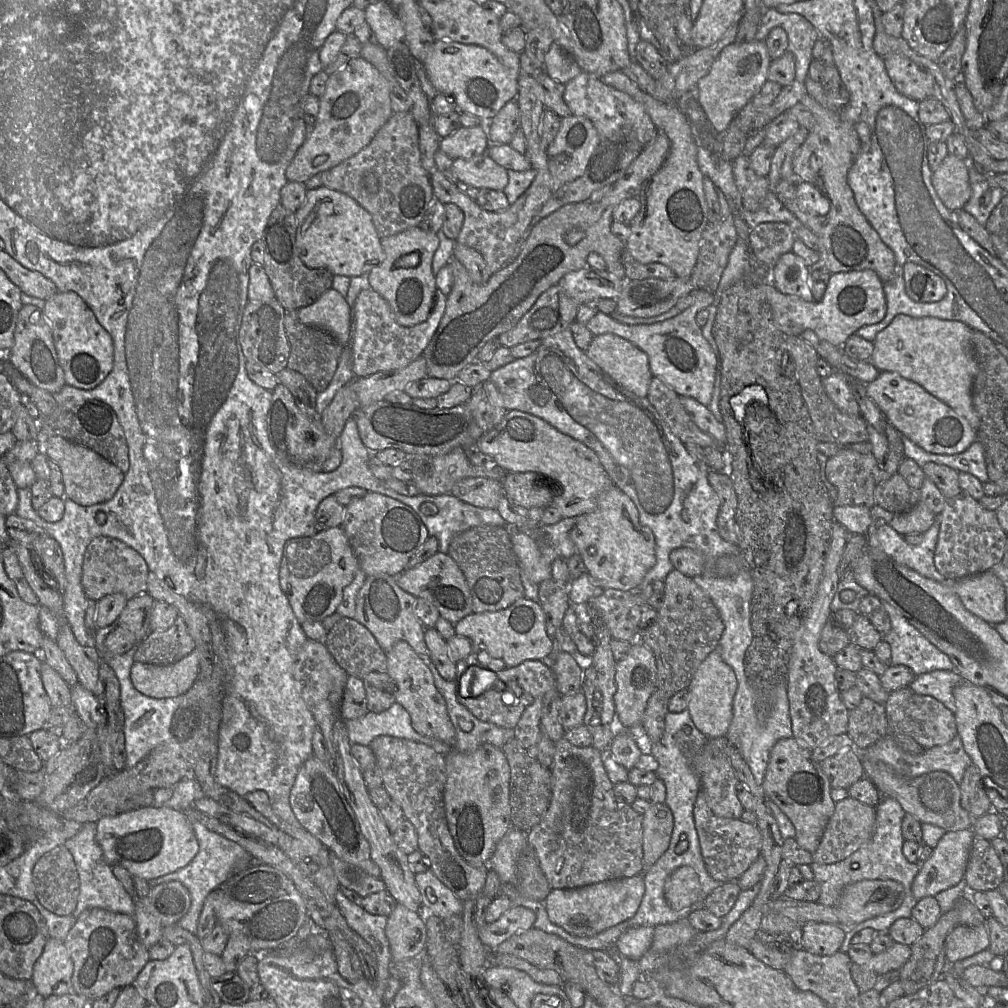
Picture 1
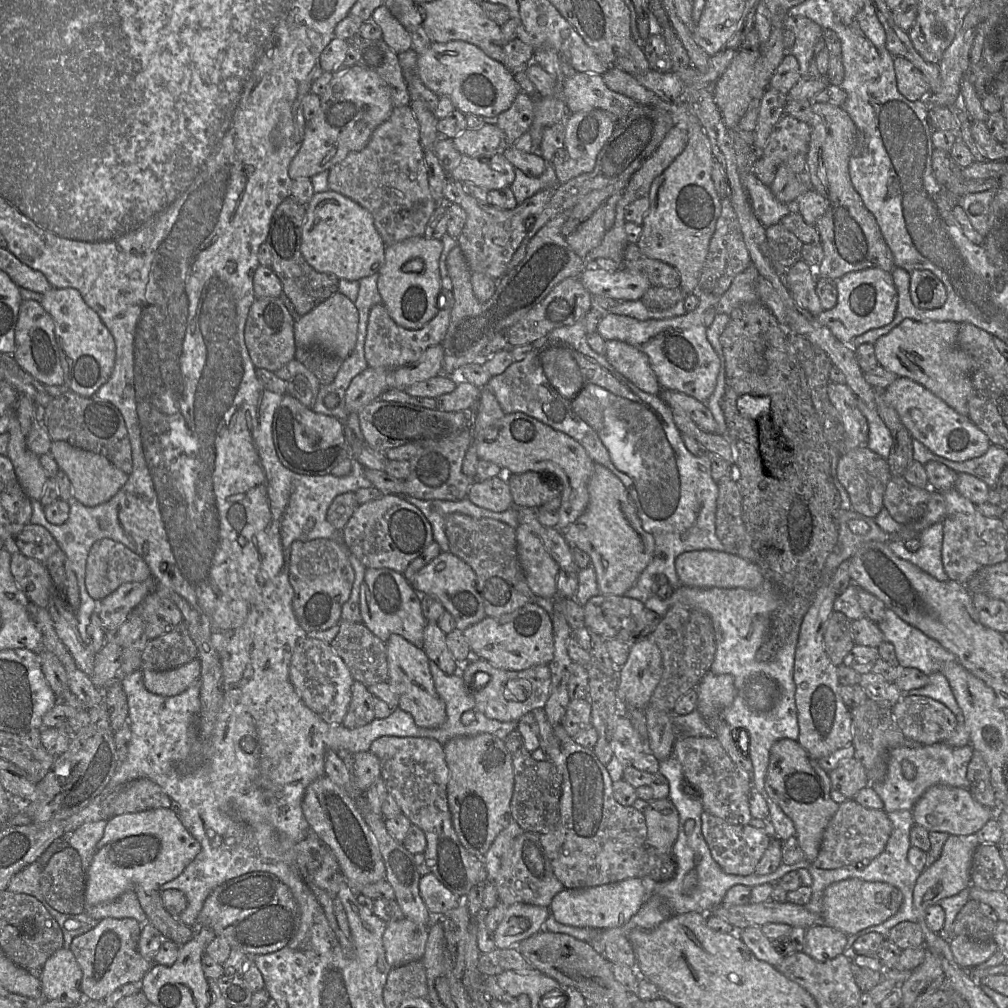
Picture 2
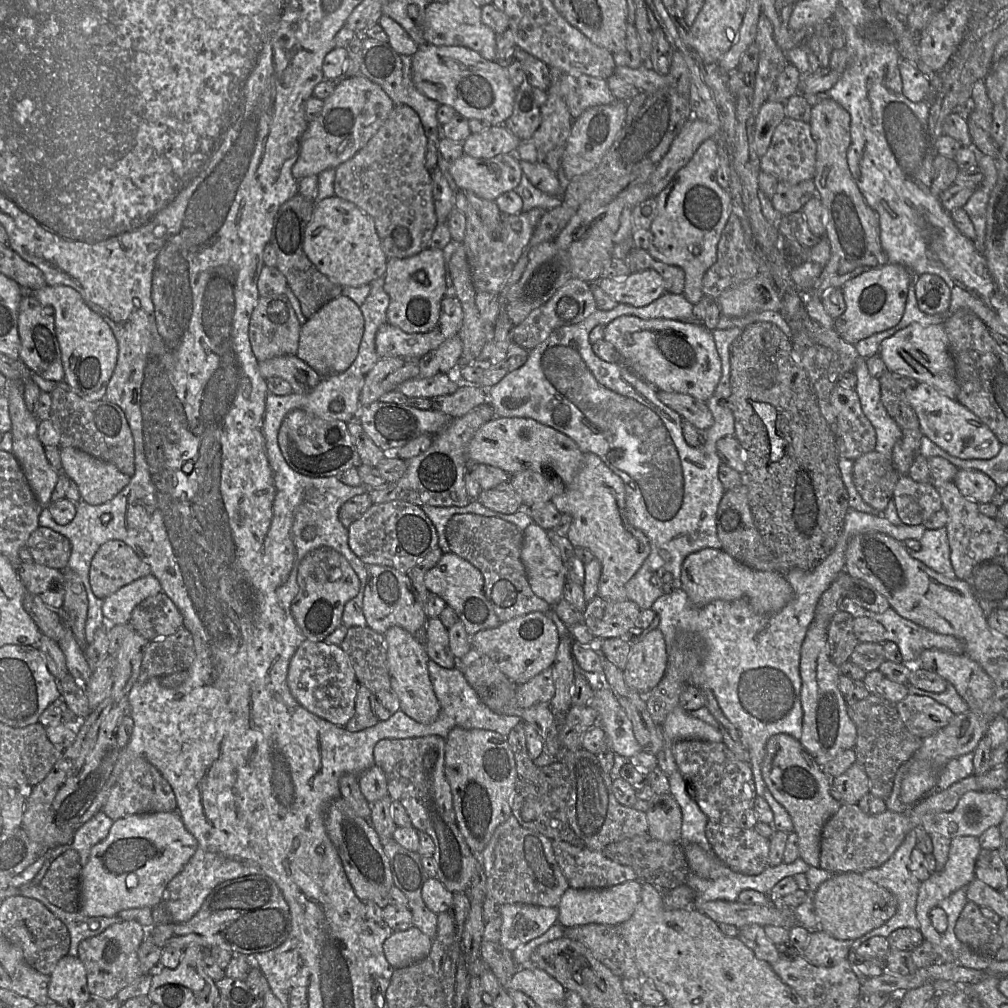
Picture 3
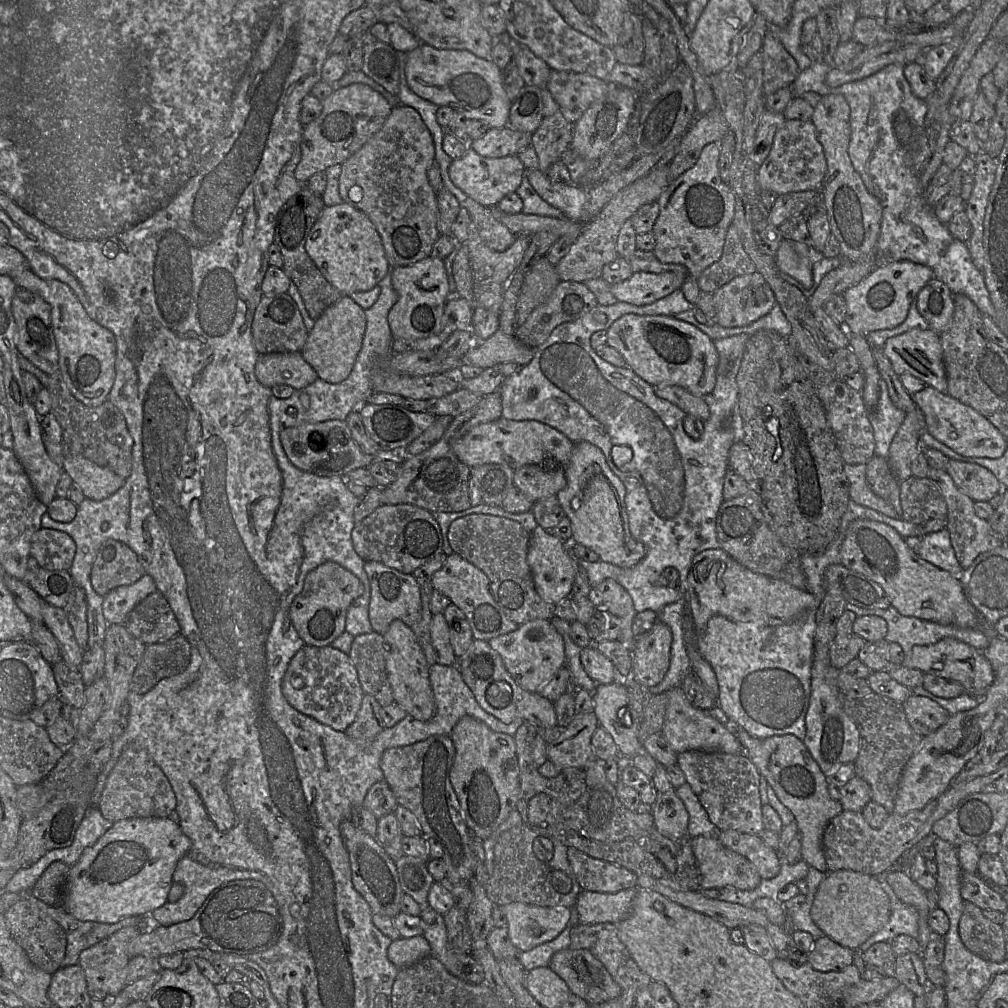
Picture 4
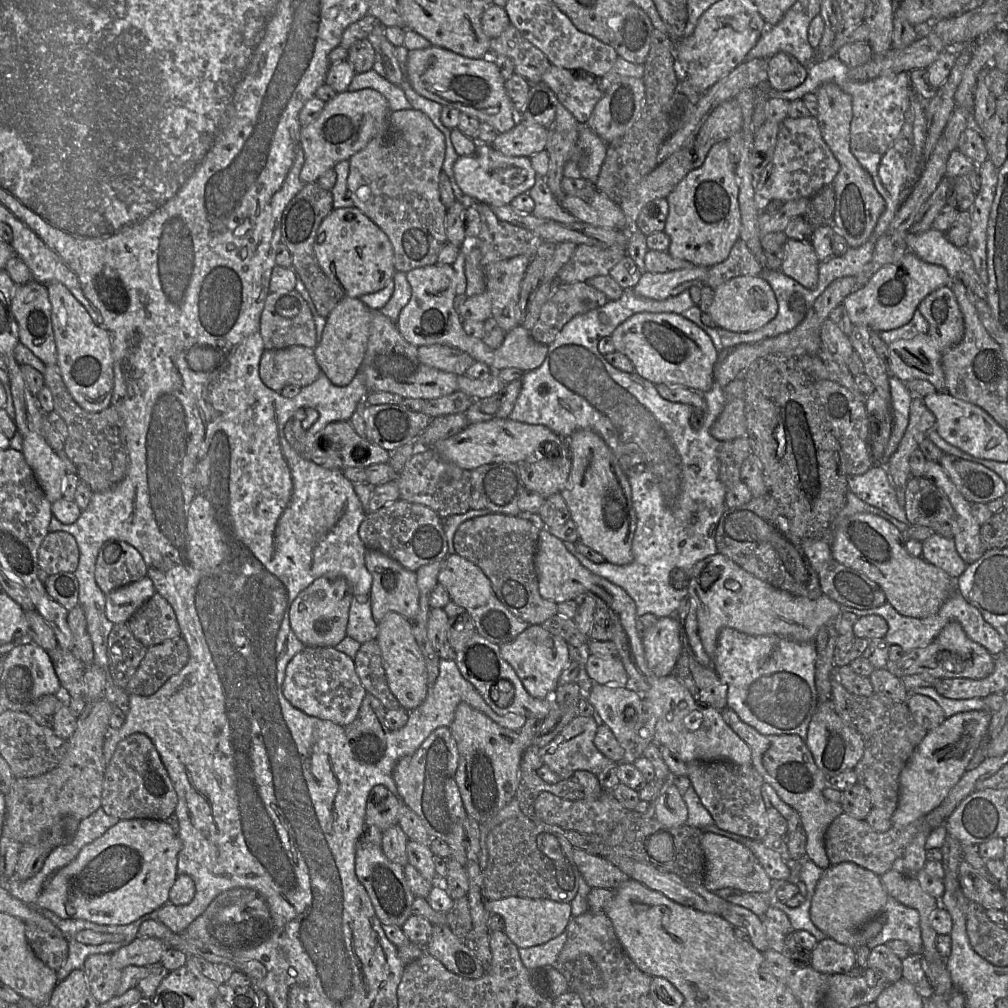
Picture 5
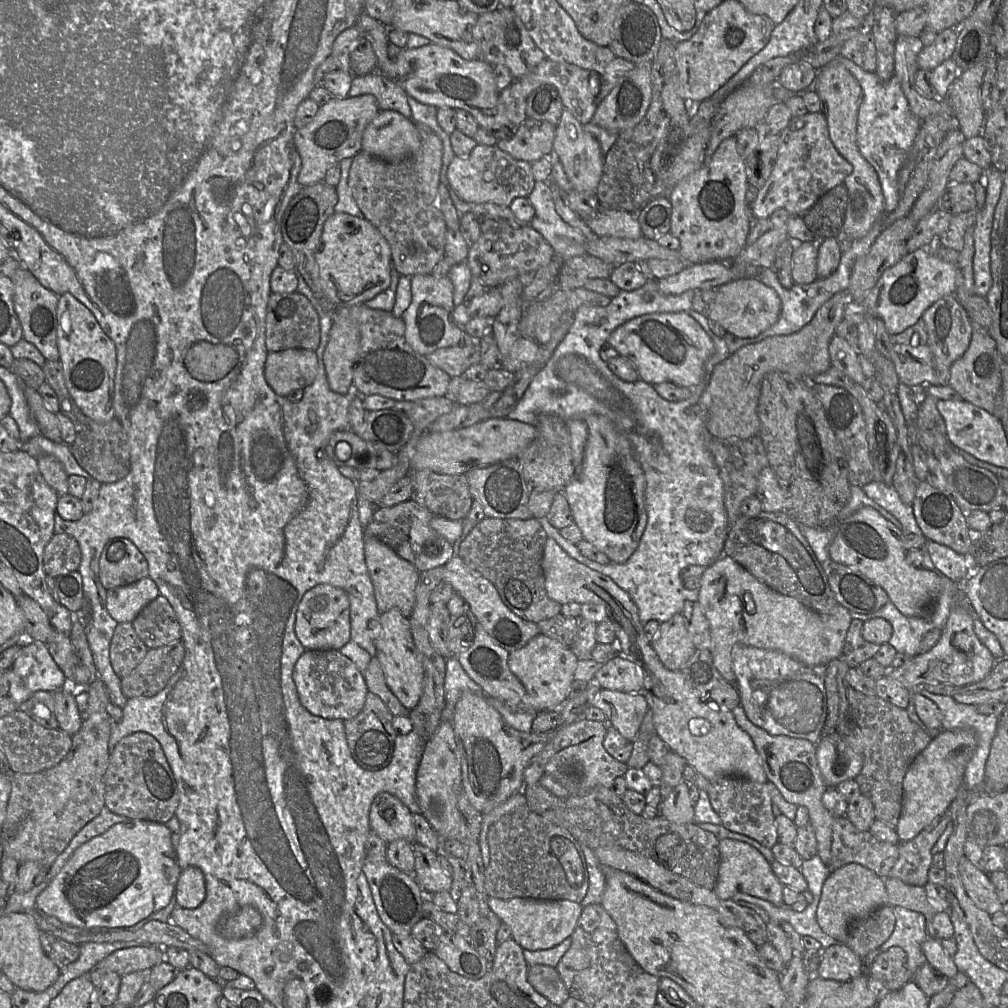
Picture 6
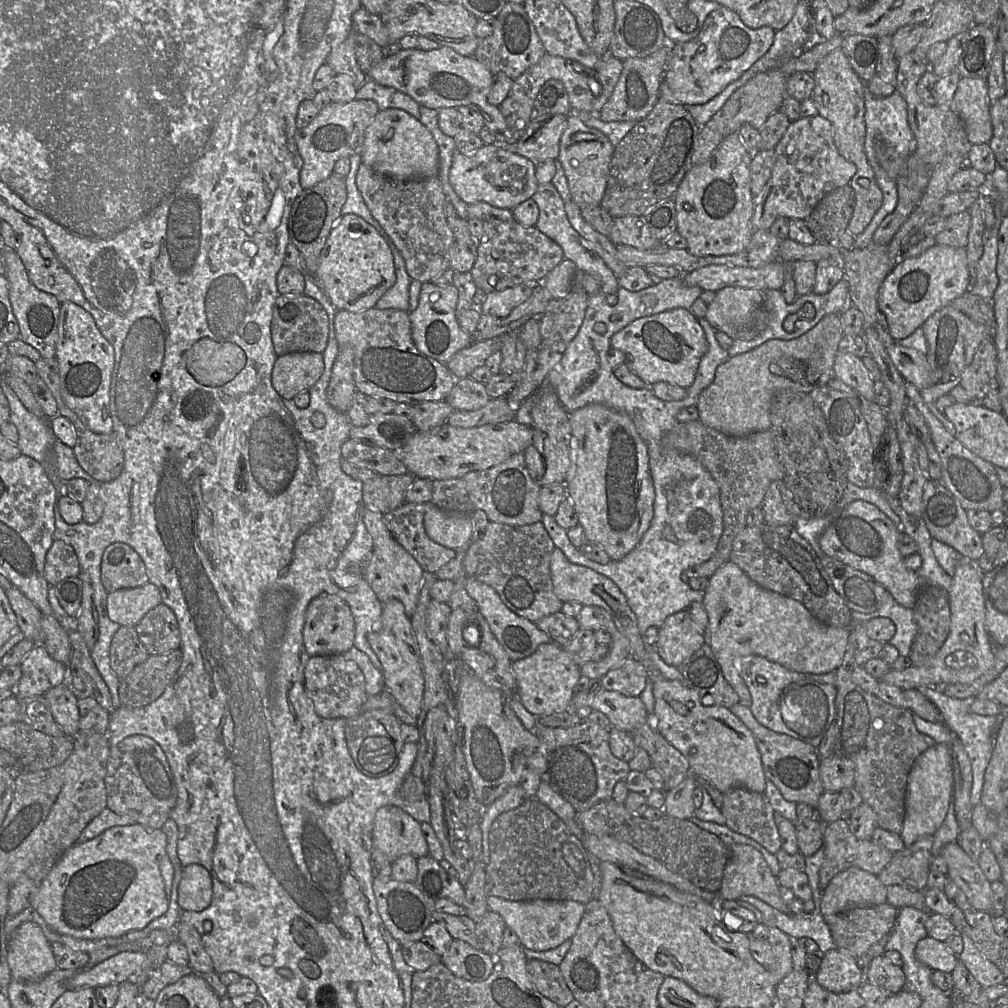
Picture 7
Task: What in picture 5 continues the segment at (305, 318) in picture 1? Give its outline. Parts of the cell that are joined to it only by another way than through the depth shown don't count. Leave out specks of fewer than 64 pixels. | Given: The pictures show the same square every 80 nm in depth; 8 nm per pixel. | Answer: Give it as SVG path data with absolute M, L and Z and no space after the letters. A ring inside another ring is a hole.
M344 296L338 305L326 317L326 324L323 329L321 339L314 348L314 354L321 371L335 386L343 387L348 385L360 368L368 342L371 311L379 310L369 309L358 298Z

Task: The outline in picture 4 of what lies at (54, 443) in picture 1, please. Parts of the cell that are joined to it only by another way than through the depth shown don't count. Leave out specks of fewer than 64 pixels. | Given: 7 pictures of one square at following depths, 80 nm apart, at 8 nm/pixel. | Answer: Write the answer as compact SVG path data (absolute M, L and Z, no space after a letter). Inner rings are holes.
M65 456L63 472L81 488L85 498L101 501L117 492L126 478L80 456Z

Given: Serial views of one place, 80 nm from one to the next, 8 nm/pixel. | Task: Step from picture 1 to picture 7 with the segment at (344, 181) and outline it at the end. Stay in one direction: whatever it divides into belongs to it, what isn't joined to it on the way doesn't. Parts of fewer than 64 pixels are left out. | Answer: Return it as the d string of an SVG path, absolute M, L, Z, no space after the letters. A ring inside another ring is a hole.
M361 164L356 174L356 186L372 216L381 225L405 261L409 276L421 284L431 282L450 266L450 248L456 242L445 214L446 196L438 176L427 179L398 181L381 175L365 164Z

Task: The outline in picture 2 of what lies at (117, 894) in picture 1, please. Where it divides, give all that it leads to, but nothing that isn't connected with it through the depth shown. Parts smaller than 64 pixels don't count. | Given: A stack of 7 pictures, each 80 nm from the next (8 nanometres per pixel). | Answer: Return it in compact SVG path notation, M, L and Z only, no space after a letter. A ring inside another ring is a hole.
M107 820L88 822L70 833L66 846L71 846L77 850L80 855L84 871L86 871L92 860L98 842L104 834ZM127 891L111 902L101 903L92 907L86 905L84 913L96 920L104 918L133 918L141 925L148 921L134 891Z

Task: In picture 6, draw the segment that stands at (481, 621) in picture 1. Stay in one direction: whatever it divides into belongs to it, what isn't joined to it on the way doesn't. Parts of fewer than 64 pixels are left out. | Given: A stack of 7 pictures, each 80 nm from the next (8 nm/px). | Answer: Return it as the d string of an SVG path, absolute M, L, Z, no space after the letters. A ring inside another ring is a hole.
M542 633L508 656L509 669L523 684L537 712L556 710L568 699L577 663L578 657L569 647Z

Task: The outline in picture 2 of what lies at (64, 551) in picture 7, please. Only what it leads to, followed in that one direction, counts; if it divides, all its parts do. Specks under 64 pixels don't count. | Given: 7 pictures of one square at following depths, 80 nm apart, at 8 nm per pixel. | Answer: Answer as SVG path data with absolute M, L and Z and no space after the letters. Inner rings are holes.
M27 524L14 539L22 555L36 559L44 565L48 558L60 549L51 533L36 524Z

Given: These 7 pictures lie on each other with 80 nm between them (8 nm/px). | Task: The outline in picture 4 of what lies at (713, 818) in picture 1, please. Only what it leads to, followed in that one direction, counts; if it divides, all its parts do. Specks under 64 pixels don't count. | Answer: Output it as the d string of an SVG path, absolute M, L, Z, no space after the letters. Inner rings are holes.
M719 830L717 839L725 847L746 857L762 879L772 879L779 874L784 858L768 847L758 835L735 830Z

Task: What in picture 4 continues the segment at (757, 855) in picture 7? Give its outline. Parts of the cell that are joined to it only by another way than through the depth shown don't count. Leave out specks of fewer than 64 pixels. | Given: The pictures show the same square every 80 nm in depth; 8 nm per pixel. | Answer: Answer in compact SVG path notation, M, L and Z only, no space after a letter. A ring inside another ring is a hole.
M698 836L691 845L700 874L700 889L709 890L733 886L740 890L756 889L762 878L755 866L744 856L725 847L716 837Z

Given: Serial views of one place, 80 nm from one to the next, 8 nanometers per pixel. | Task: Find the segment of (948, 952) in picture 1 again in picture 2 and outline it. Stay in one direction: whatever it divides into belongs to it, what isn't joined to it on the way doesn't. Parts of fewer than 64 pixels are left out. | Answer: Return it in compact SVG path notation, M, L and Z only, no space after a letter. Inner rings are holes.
M962 935L955 936L949 944L954 959L963 969L972 969L984 963L998 951L994 941L976 942Z

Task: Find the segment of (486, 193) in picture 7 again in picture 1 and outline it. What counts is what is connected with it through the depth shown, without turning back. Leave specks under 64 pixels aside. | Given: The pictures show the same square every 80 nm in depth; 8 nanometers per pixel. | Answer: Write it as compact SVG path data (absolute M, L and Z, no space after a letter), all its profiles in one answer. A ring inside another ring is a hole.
M489 155L453 159L455 178L475 188L503 190L509 181L507 169L497 164Z

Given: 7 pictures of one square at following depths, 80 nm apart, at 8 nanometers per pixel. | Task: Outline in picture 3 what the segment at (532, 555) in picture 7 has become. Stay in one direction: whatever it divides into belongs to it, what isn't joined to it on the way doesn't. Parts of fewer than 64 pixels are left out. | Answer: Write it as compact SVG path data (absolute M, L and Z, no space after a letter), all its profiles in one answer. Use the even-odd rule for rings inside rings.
M456 514L448 521L445 535L450 552L467 560L481 572L485 597L501 623L531 612L547 613L552 608L537 597L529 585L521 561L523 533L516 525L498 517Z

